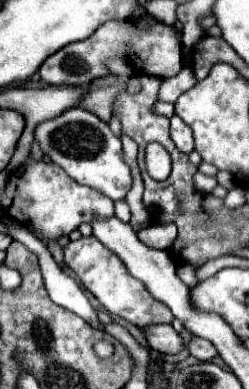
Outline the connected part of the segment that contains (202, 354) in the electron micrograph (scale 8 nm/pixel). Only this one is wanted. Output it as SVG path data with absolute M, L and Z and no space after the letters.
M195 337L195 339L189 343L189 351L191 351L191 355L197 357L199 361L211 361L211 359L217 355L217 349L215 349L209 341L205 341L205 339L201 339L201 337Z

